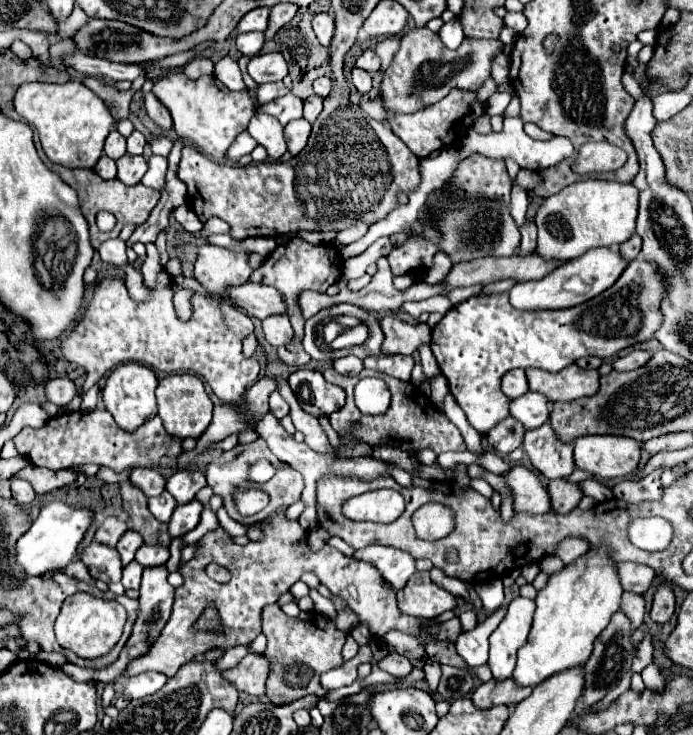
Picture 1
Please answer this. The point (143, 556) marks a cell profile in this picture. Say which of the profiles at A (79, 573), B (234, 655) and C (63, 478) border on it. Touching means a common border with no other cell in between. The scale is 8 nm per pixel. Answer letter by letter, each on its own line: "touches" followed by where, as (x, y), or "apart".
A: apart
B: apart
C: apart

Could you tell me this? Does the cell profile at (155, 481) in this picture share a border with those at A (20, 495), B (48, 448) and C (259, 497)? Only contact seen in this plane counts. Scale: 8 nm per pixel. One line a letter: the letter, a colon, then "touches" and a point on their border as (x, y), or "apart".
A: apart
B: touches (144, 466)
C: apart

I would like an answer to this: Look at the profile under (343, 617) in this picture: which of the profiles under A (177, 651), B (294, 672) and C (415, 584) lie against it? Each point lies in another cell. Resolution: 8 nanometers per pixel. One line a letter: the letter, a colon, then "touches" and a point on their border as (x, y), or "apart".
A: touches (342, 599)
B: touches (339, 628)
C: apart

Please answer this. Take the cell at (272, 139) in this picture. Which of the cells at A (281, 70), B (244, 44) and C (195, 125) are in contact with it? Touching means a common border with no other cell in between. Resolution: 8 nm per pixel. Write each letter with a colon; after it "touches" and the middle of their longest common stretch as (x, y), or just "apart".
A: apart
B: apart
C: touches (249, 121)

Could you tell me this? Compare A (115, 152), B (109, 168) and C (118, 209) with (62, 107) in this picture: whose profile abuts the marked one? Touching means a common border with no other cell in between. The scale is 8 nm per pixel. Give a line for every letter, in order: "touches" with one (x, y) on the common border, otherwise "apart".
A: touches (105, 141)
B: touches (97, 161)
C: touches (70, 167)

